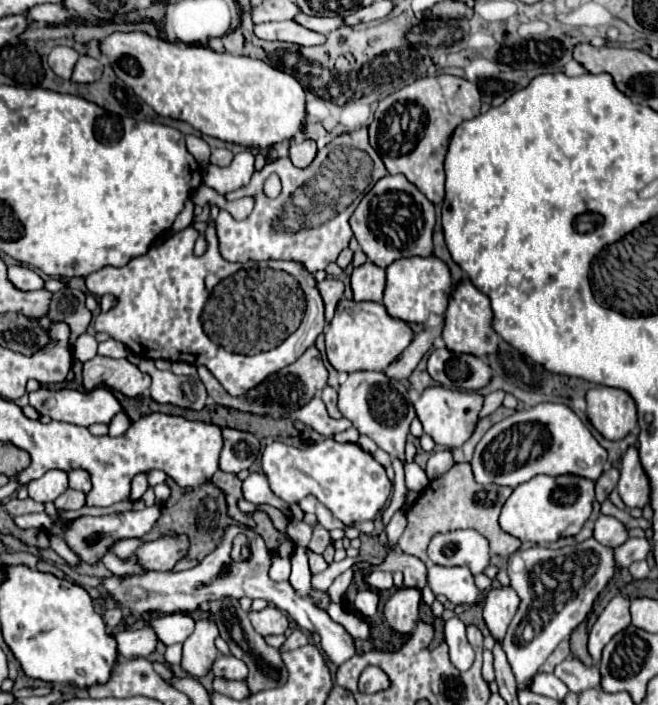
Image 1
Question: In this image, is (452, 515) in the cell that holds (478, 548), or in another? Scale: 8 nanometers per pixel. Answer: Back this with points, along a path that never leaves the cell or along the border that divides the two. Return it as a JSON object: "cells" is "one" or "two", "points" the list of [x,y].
{"cells":"two","points":[[428,549],[430,541],[437,534],[449,533],[455,530],[474,529],[474,531],[478,531],[480,535],[487,539],[493,557]]}

